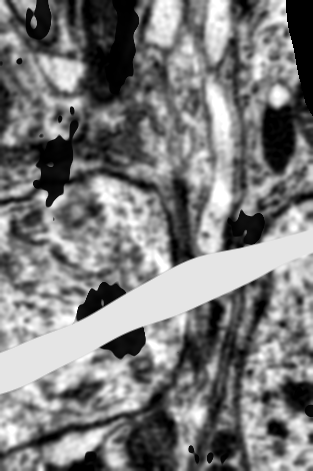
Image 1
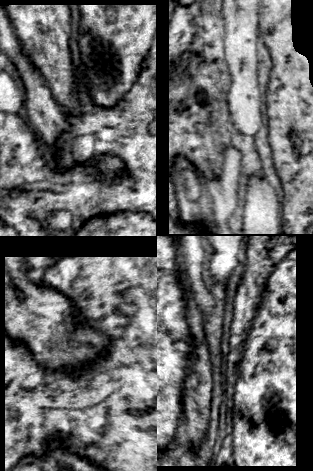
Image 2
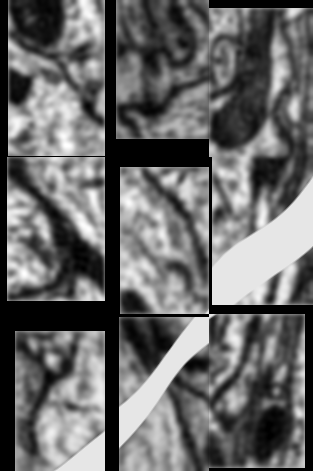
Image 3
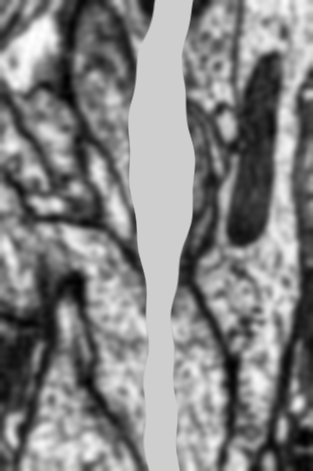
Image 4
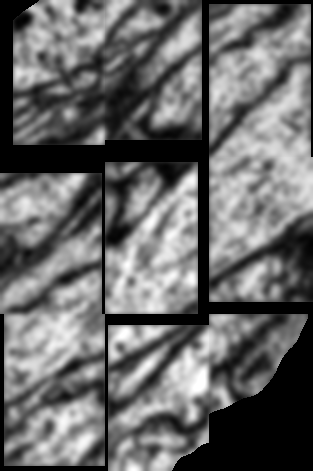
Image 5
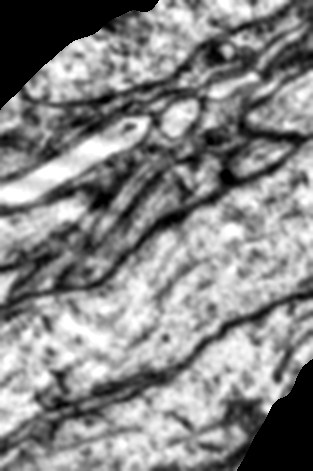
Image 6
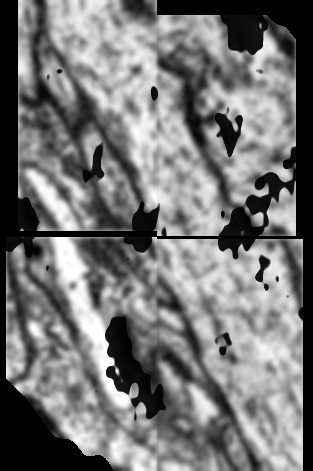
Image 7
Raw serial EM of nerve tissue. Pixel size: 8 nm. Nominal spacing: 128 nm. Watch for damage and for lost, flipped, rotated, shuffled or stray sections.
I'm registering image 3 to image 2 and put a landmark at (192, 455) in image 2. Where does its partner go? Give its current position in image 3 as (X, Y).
(231, 385)

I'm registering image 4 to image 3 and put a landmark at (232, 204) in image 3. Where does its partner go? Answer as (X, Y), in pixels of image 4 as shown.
(254, 319)

